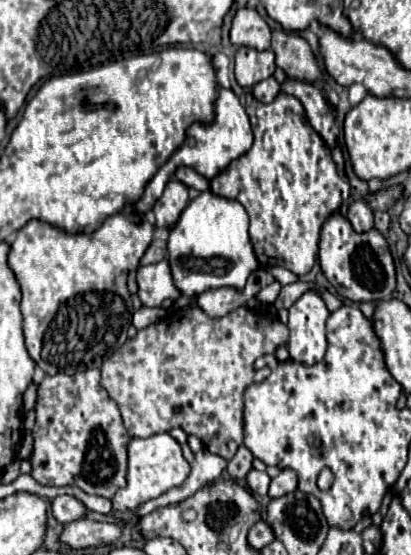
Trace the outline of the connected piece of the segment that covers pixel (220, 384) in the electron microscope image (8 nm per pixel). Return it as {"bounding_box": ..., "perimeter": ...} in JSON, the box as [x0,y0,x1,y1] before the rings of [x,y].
{"bounding_box":[101,306,289,460],"perimeter":[[[189,306],[139,330],[135,338],[127,340],[103,362],[101,382],[119,406],[129,436],[147,438],[171,428],[183,428],[187,434],[195,434],[211,454],[231,460],[235,450],[243,444],[243,390],[270,374],[268,368],[253,369],[253,364],[263,354],[275,354],[279,346],[287,344],[287,338],[289,328],[281,324],[279,318],[267,318],[263,312],[259,314],[247,306],[215,320],[199,306]]]}

